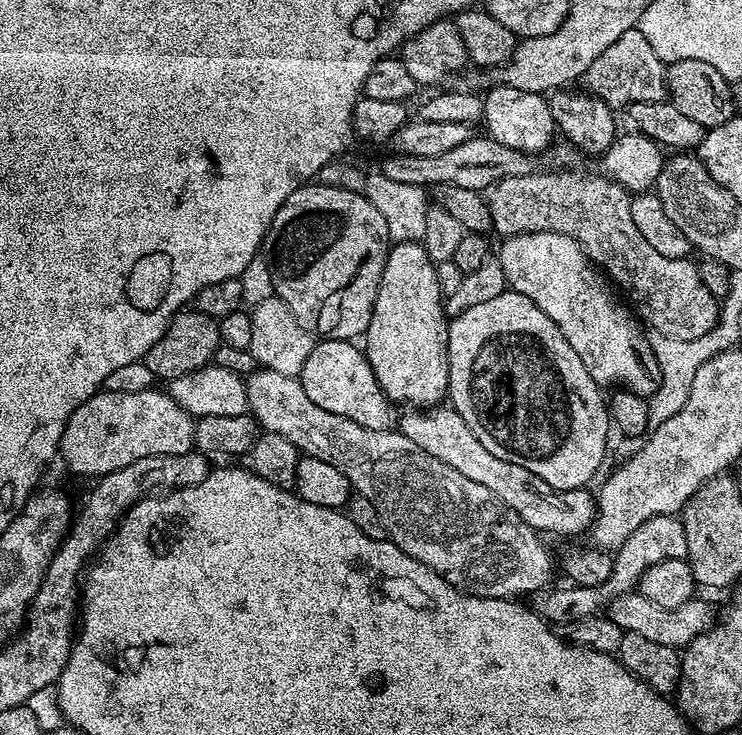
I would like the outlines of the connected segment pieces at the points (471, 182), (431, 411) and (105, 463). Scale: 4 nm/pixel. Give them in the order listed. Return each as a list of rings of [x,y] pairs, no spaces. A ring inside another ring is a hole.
[[[474,134],[471,139],[462,142],[462,146],[454,146],[454,150],[449,150],[447,154],[438,154],[438,158],[403,157],[402,163],[408,168],[395,169],[394,175],[396,180],[402,183],[421,186],[449,184],[462,186],[466,190],[484,192],[499,180],[526,175],[530,170],[528,160],[530,156],[527,152],[510,150],[510,146],[502,146],[502,142],[492,139],[487,134]]]
[[[433,406],[427,410],[408,410],[404,417],[399,417],[398,431],[414,446],[422,446],[426,454],[434,454],[438,462],[446,462],[446,466],[454,466],[458,474],[466,474],[470,482],[478,482],[478,486],[486,486],[490,494],[494,494],[510,510],[514,510],[526,522],[541,534],[557,532],[560,536],[576,536],[579,532],[587,533],[597,515],[596,496],[588,493],[587,487],[574,490],[554,490],[538,474],[530,474],[526,466],[517,466],[514,462],[506,462],[506,458],[498,458],[490,454],[478,438],[474,438],[474,430],[466,426],[462,414],[458,414],[451,406]]]
[[[156,391],[138,394],[97,392],[70,414],[60,439],[59,459],[64,459],[65,466],[80,476],[99,478],[138,462],[138,458],[193,451],[196,420],[182,410],[167,391]]]

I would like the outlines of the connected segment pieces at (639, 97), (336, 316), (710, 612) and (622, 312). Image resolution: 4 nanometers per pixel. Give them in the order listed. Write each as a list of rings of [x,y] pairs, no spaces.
[[[639,27],[626,30],[618,42],[614,42],[594,62],[582,77],[587,95],[596,96],[614,110],[627,109],[634,102],[665,102],[668,96],[668,70],[662,58],[654,54],[654,46],[646,42]]]
[[[320,182],[301,184],[290,194],[290,198],[286,198],[286,202],[278,210],[278,214],[274,214],[272,225],[269,226],[268,232],[264,236],[262,248],[272,266],[272,281],[276,287],[275,295],[279,296],[282,302],[286,302],[286,306],[290,306],[290,314],[294,314],[294,318],[298,318],[298,326],[302,326],[302,330],[311,332],[316,338],[355,341],[357,338],[363,337],[364,331],[370,326],[370,314],[374,314],[374,298],[378,298],[378,286],[382,282],[382,270],[386,266],[390,247],[386,218],[382,218],[382,213],[374,206],[374,202],[370,202],[363,192],[340,189],[331,182],[316,183]]]
[[[633,590],[627,592],[625,596],[613,596],[607,602],[608,619],[613,620],[623,632],[638,634],[649,642],[659,642],[661,646],[670,646],[677,650],[687,648],[690,642],[694,642],[694,638],[708,631],[718,619],[718,612],[699,598],[690,599],[682,606],[667,608],[658,606],[658,602],[650,602],[650,598],[641,596],[639,591]]]
[[[552,231],[522,232],[507,237],[501,244],[496,259],[502,266],[505,285],[530,298],[562,330],[562,338],[582,358],[582,366],[586,366],[590,378],[601,386],[616,384],[612,386],[623,386],[639,396],[651,397],[660,383],[660,367],[652,353],[651,339],[644,337],[645,329],[633,309],[617,295],[580,244],[568,235]]]

